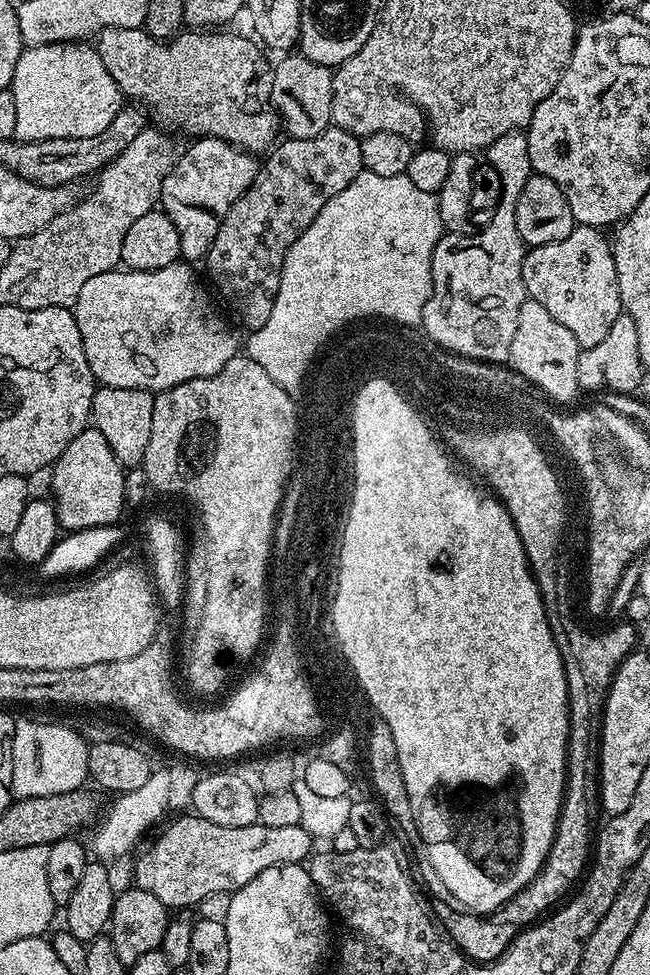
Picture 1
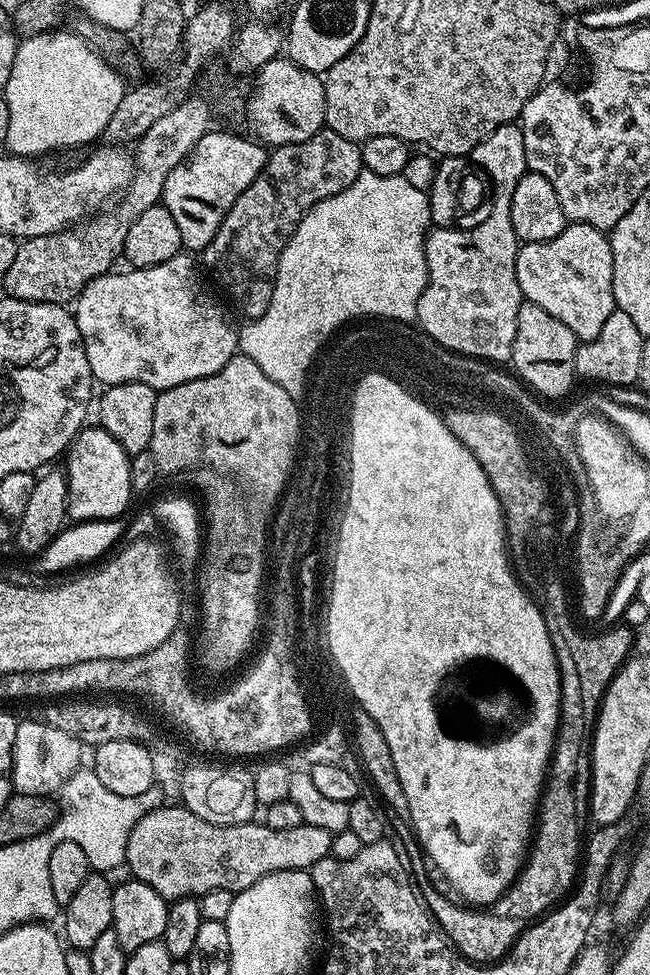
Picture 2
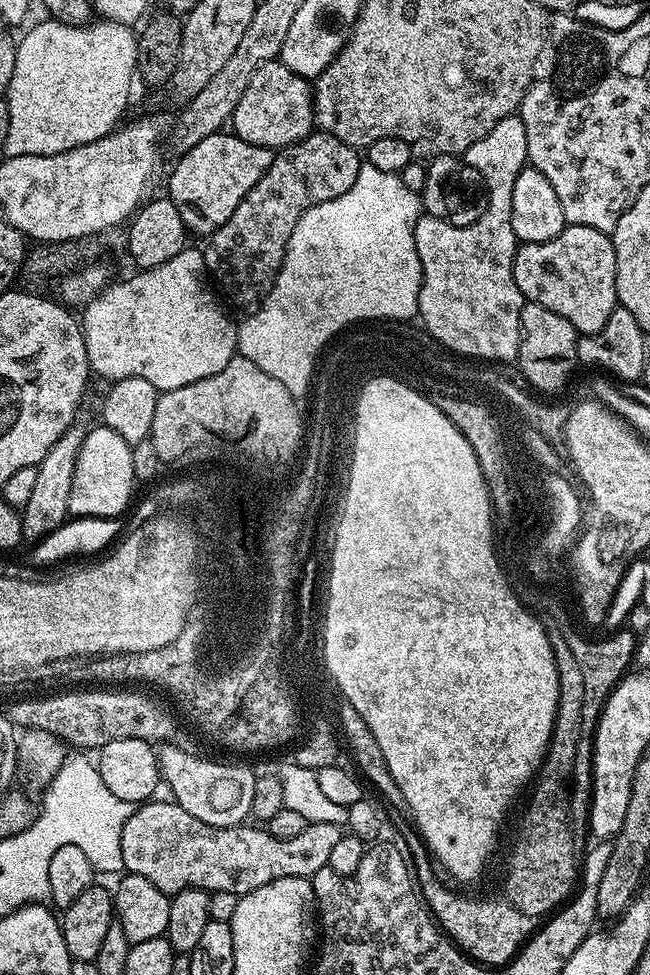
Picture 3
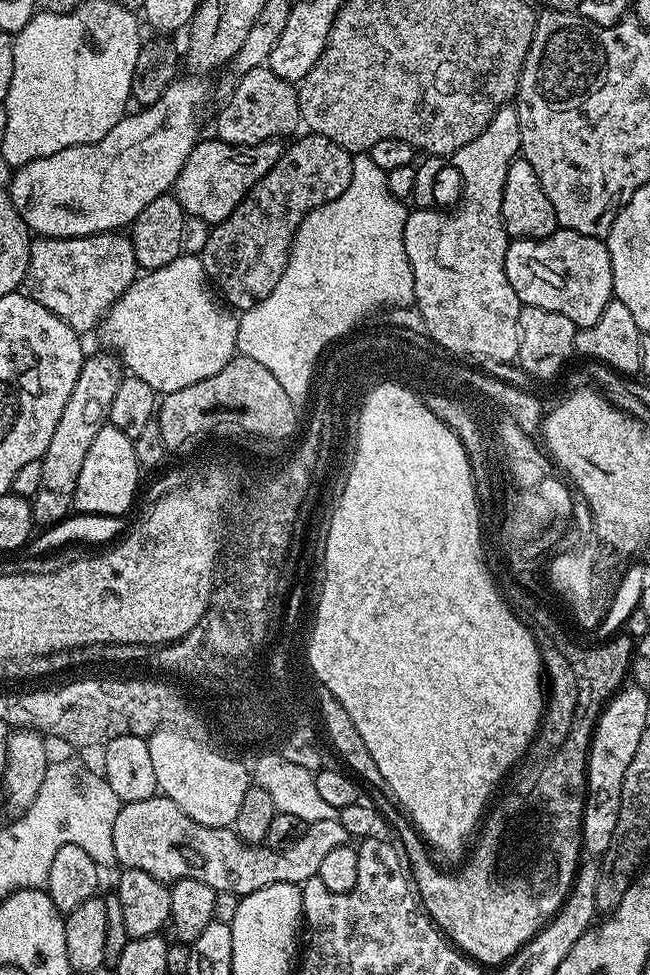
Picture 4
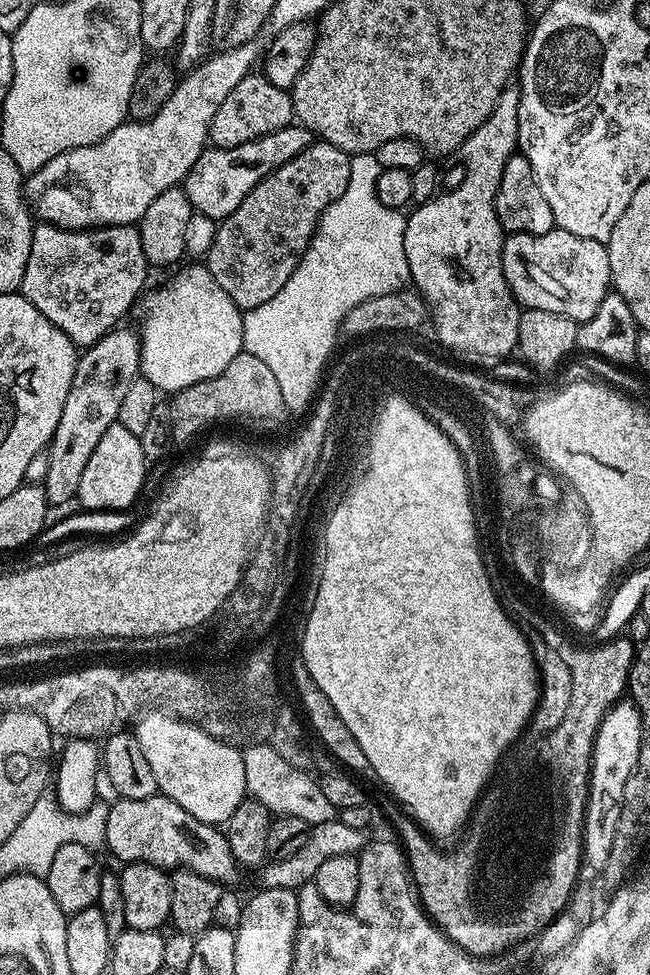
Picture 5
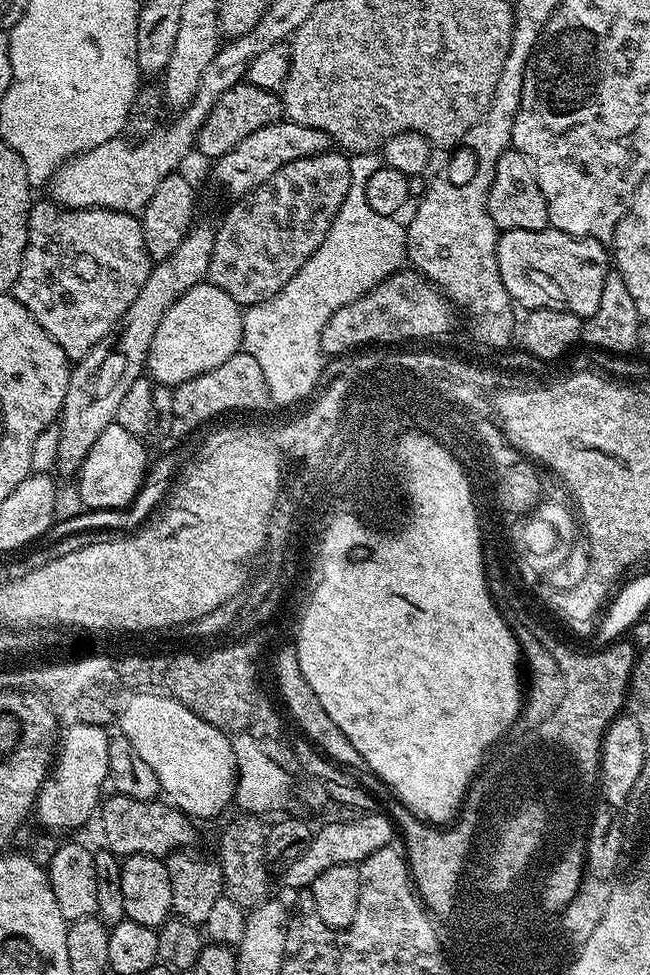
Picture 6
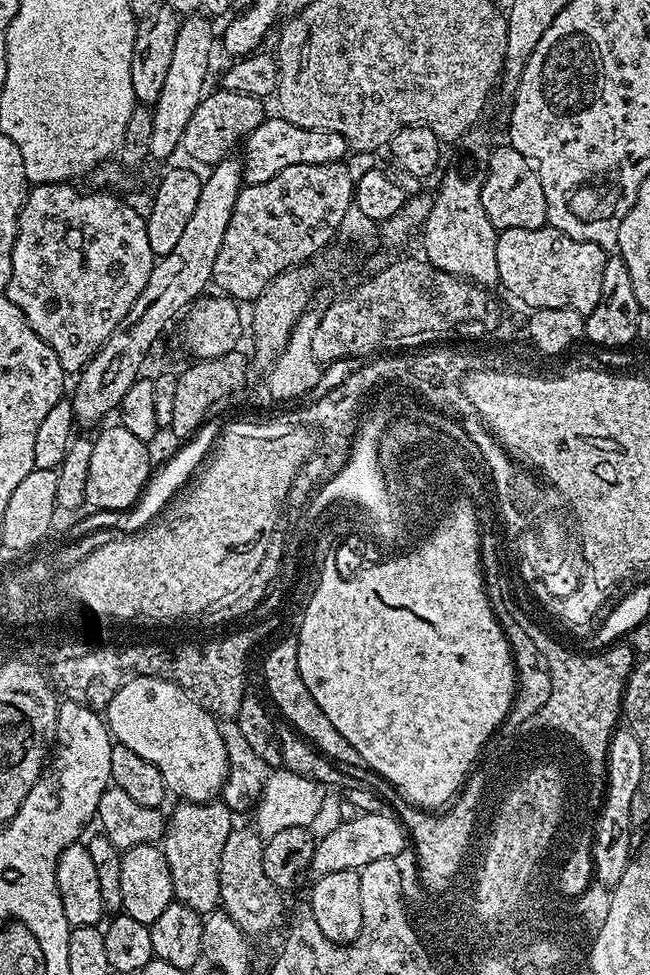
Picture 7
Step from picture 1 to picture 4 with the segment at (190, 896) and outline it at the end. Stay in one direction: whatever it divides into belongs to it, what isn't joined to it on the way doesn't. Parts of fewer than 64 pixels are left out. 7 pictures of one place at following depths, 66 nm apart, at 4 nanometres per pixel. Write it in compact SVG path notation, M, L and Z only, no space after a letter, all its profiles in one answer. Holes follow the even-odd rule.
M163 794L151 796L142 802L121 803L120 813L115 819L113 830L116 864L121 869L146 870L146 874L158 878L166 885L171 885L178 880L206 882L206 886L210 886L217 893L229 892L239 897L250 894L254 890L262 890L262 886L270 886L274 882L290 882L302 886L310 877L317 875L322 861L333 849L349 843L349 840L348 831L345 826L342 826L342 822L331 818L309 824L302 838L298 838L298 842L286 848L248 844L243 842L231 827L215 828L202 826L202 822L194 822L190 814L174 806L174 802L170 802L170 798L166 798Z

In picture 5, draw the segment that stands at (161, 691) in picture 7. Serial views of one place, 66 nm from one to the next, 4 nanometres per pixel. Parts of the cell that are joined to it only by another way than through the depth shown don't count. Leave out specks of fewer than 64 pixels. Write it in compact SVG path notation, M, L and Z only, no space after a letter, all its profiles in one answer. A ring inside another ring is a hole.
M163 710L149 711L141 715L135 724L134 734L142 746L142 754L146 754L146 762L150 762L150 770L154 770L159 795L168 796L174 802L178 802L178 806L182 806L186 814L194 814L198 822L226 825L234 810L237 810L239 804L246 799L243 751L237 745L227 744L218 738L210 738L210 734L203 732L197 724L191 724L189 720L180 720Z

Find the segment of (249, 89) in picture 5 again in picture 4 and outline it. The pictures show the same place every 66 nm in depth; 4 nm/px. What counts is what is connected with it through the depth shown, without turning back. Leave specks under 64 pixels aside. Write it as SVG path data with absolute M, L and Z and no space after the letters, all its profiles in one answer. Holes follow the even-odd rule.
M261 66L250 70L246 75L236 80L236 89L231 96L223 101L224 109L220 112L220 117L216 120L215 135L228 144L261 144L267 140L279 141L280 136L291 137L297 127L301 127L300 119L300 94L297 85L291 80L278 78L266 66Z

